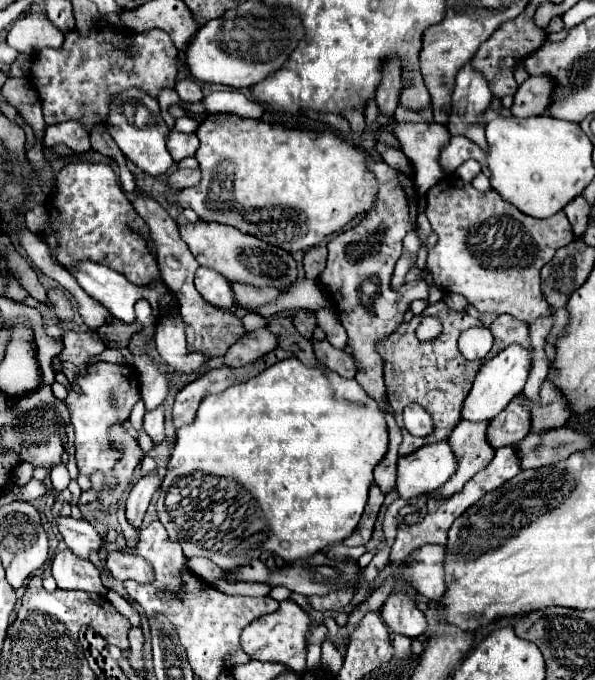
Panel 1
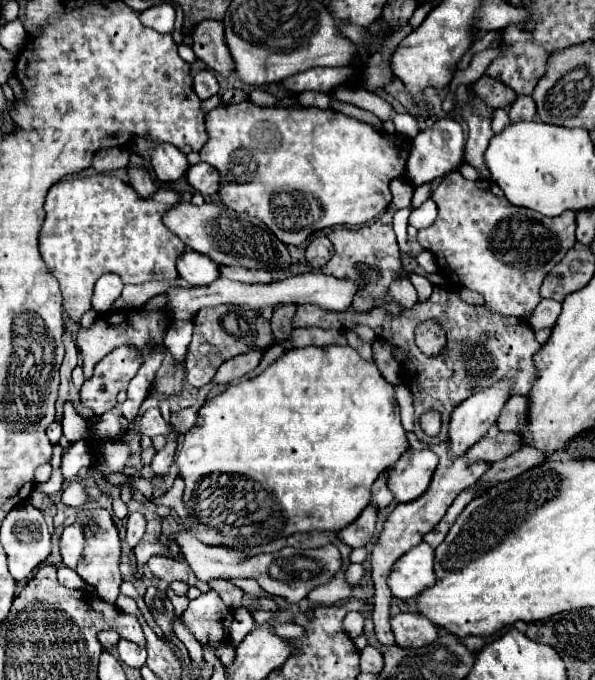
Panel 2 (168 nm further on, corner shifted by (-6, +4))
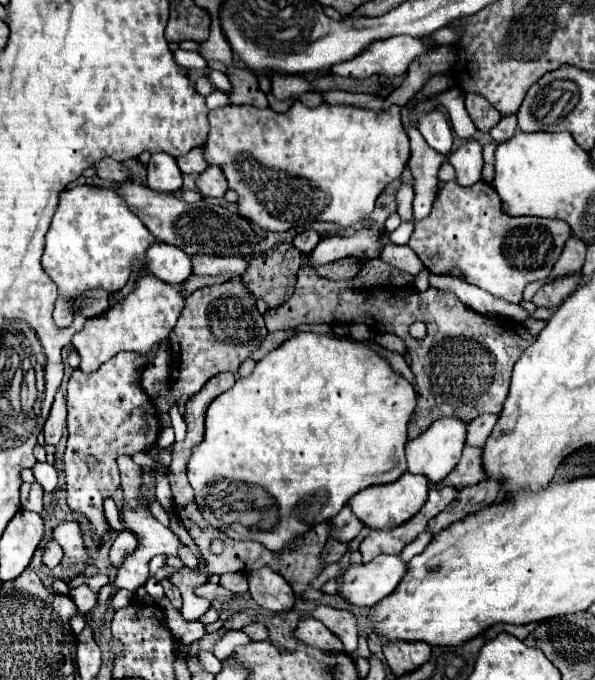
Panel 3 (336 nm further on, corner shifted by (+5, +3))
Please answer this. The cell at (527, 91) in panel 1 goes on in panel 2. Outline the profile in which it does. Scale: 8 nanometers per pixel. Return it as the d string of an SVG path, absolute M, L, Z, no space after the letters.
M519 95L509 111L511 121L531 121L537 115L537 107L531 95Z

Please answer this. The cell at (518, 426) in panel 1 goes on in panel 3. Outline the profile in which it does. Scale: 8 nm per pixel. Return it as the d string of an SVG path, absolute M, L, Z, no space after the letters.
M464 446L462 458L456 464L456 468L442 480L440 486L452 486L456 490L478 484L480 480L484 480L484 468L482 468L482 448L472 448L472 446Z

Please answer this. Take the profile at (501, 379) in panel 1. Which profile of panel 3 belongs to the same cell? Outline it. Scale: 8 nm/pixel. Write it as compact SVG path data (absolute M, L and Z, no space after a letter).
M440 418L422 436L410 440L406 444L408 472L424 474L432 484L442 482L448 476L448 472L452 472L454 464L460 460L460 452L466 440L466 426L468 424L460 422L460 418Z

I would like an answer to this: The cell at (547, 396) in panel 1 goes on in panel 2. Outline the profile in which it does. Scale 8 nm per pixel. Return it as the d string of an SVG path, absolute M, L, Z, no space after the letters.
M513 395L505 403L503 415L497 423L499 427L503 427L503 431L521 431L523 427L527 427L527 419L529 419L529 397Z

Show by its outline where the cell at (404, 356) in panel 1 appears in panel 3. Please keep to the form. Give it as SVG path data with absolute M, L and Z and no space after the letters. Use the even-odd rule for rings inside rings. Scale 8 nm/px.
M302 266L298 272L298 284L296 292L290 300L280 304L278 308L270 308L264 314L268 332L274 330L296 330L302 324L332 324L332 322L350 322L350 320L364 320L368 322L376 332L390 332L400 336L406 346L408 354L412 358L412 372L416 376L416 384L420 388L418 394L418 406L416 406L416 420L408 426L408 436L418 438L424 434L424 430L430 428L432 422L436 422L440 416L452 416L460 418L464 422L472 422L480 414L500 414L502 404L508 396L510 388L510 374L512 366L520 358L520 354L534 342L530 332L524 328L524 324L514 320L504 320L502 316L480 316L466 304L458 300L456 294L448 290L436 290L428 288L426 292L416 292L412 288L396 288L396 286L378 286L378 288L354 288L350 280L324 280L316 274L312 266ZM414 322L424 322L428 328L428 334L422 340L414 340L408 334L408 326Z

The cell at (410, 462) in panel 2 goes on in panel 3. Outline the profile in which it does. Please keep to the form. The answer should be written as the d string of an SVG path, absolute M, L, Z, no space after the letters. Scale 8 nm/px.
M406 472L400 480L392 482L392 484L384 484L378 488L366 488L364 492L358 492L356 496L352 496L348 500L350 510L354 512L354 516L370 530L392 530L400 524L404 524L406 520L410 520L412 516L416 516L416 512L420 512L420 508L424 506L424 502L428 500L428 480L426 476L416 476Z

